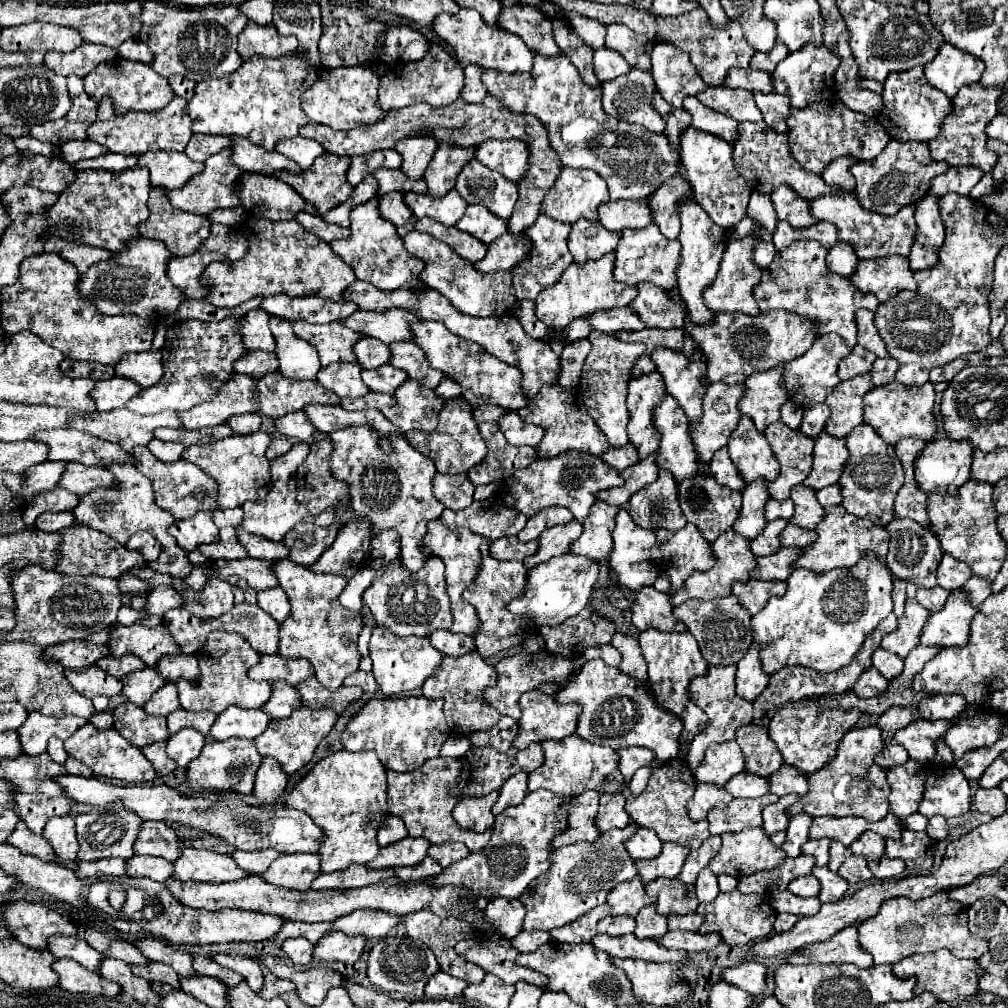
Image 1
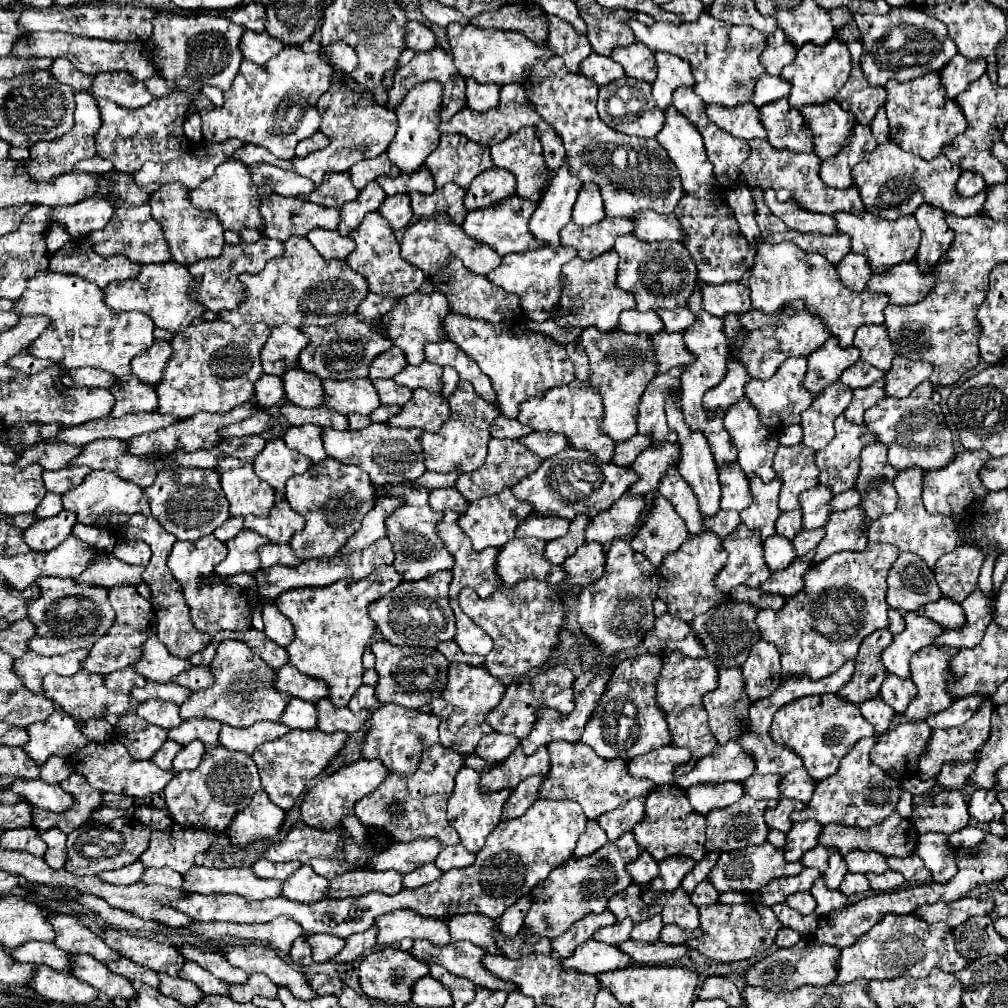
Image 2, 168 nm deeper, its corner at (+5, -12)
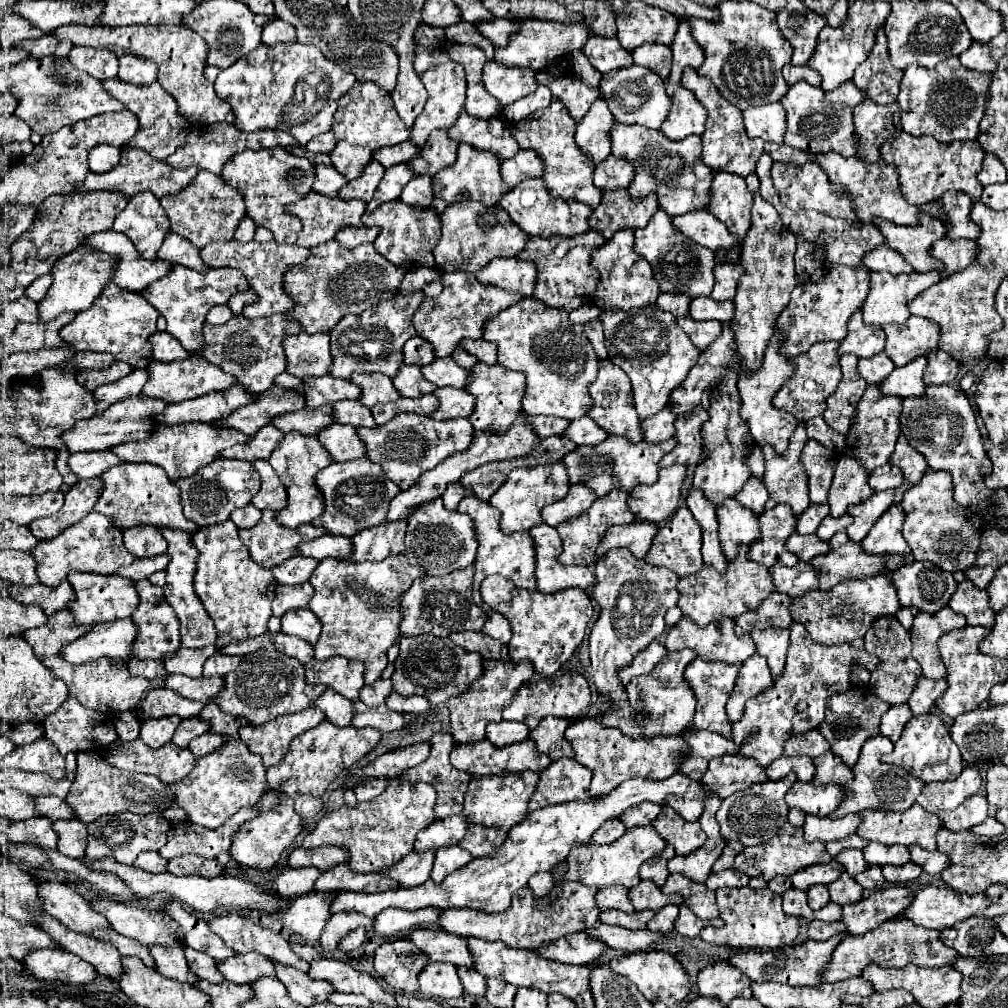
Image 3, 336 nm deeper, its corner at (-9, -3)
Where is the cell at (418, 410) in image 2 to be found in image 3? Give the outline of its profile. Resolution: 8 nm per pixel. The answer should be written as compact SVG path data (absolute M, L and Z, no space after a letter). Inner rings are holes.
M440 387L434 391L438 399L438 411L434 411L434 419L456 419L468 417L474 411L474 397L466 389L454 387Z

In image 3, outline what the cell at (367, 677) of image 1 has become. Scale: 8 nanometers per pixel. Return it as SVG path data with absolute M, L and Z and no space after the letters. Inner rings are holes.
M378 679L374 685L362 687L360 699L362 699L362 703L366 703L366 705L370 705L370 707L382 705L384 699L386 699L386 695L392 693L392 689L394 689L394 687L392 687L392 679Z

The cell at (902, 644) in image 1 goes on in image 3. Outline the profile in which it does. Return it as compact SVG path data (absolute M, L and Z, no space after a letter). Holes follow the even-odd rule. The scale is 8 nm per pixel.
M944 607L942 611L936 611L934 615L926 615L920 611L914 617L910 639L912 639L912 655L922 667L922 675L928 679L944 679L944 663L938 657L938 639L952 631L966 627L964 615L954 613L950 607Z

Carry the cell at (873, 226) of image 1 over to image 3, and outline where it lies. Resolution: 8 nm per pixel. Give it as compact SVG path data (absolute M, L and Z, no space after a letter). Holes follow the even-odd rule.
M922 211L922 215L918 215L918 225L914 225L914 227L894 225L894 223L882 221L882 219L874 219L874 225L882 231L886 245L892 251L900 253L906 259L906 263L910 263L914 267L914 271L924 273L924 271L934 271L934 269L942 267L928 253L932 243L944 237L942 219L930 219L930 215L926 215L926 211Z

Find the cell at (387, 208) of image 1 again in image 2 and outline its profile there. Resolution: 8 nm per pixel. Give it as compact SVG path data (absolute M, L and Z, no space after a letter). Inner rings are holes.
M394 194L384 200L380 206L380 214L390 222L394 230L402 230L412 222L412 208L410 208L410 198L406 194Z

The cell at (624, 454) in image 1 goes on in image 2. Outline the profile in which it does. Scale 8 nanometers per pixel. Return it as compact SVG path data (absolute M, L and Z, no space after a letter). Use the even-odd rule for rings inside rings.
M636 434L624 442L618 442L612 462L614 464L632 464L636 460L636 456L650 444L652 444L652 436L646 436L646 434Z

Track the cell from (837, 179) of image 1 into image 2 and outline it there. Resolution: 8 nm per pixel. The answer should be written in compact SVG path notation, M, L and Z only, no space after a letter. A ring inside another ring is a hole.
M856 124L856 128L852 130L852 136L848 138L848 144L838 154L834 154L822 162L820 176L822 176L824 184L828 184L832 188L840 188L840 190L852 186L854 184L852 168L876 146L878 146L878 142L874 140L870 126Z

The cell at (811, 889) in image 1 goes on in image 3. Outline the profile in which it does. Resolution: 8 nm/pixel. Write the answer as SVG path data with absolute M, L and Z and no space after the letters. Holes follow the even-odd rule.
M814 885L814 887L810 887L808 891L808 905L810 905L810 909L822 909L828 901L830 901L830 897L828 897L828 887L826 885Z

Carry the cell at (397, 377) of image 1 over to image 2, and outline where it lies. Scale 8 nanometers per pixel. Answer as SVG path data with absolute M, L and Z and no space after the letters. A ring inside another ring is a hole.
M374 380L382 404L398 404L404 406L412 398L412 390L398 386L394 380Z

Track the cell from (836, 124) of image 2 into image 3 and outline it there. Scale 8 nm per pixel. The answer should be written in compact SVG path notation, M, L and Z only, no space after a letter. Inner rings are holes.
M848 81L848 83L842 83L842 87L834 91L826 91L826 99L830 103L846 103L848 107L856 107L858 103L864 103L866 95L858 91L858 87L852 81Z

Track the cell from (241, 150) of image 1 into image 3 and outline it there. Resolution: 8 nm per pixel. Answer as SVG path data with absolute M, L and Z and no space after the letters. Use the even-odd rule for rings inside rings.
M314 163L314 183L312 191L318 191L322 195L338 195L338 189L346 185L346 177L342 177L332 165L318 165Z

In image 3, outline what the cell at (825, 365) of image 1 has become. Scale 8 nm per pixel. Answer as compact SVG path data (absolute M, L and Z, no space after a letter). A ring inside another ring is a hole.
M862 313L860 315L860 325L850 321L850 331L844 337L844 341L838 347L838 355L852 353L856 357L874 357L884 349L884 331L882 327L870 327L862 323Z

